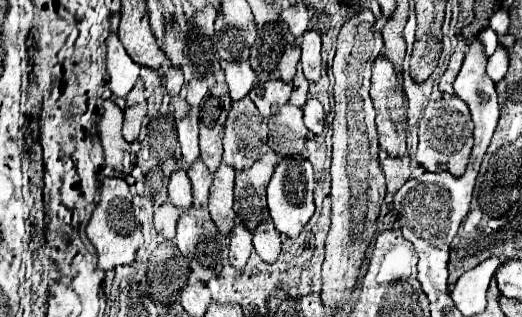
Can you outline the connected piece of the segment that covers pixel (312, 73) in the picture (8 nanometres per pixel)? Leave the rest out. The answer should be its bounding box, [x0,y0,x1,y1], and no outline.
[302,31,320,83]

